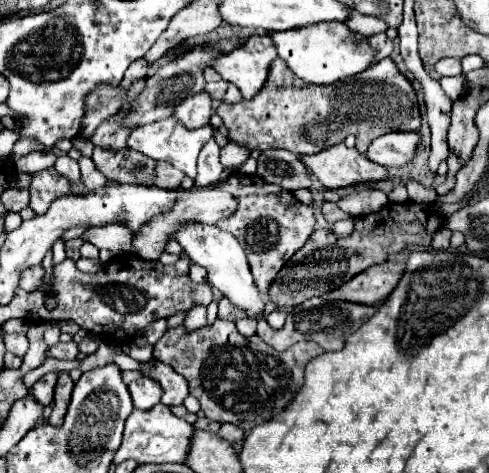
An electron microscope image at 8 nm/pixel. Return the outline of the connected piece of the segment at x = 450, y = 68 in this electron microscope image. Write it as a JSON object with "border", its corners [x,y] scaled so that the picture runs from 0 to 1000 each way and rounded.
{"border":[[[908,123],[892,135],[892,152],[900,161],[937,161],[945,156],[945,135],[937,123]]]}

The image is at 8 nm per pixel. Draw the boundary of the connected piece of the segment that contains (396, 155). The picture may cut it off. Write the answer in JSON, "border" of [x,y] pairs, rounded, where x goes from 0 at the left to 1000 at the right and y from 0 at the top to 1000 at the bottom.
{"border":[[[798,279],[769,292],[757,304],[753,338],[802,355],[834,347],[859,313],[859,283],[855,279]]]}

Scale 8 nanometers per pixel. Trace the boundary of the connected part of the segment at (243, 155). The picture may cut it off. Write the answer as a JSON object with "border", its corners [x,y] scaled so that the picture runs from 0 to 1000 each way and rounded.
{"border":[[[466,300],[450,321],[450,342],[470,359],[491,359],[491,351],[507,338],[507,330],[511,330],[511,317],[503,309]]]}

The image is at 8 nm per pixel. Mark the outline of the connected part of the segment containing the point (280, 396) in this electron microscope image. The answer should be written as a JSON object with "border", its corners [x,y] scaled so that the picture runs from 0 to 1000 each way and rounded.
{"border":[[[442,677],[438,689],[409,693],[393,706],[384,706],[376,689],[339,698],[315,732],[315,757],[348,770],[384,803],[389,833],[409,846],[421,884],[450,896],[483,896],[499,918],[585,867],[622,812],[630,761],[663,744],[646,723],[613,723],[581,744],[564,744],[528,710],[503,715],[487,706],[483,689],[462,677]]]}

